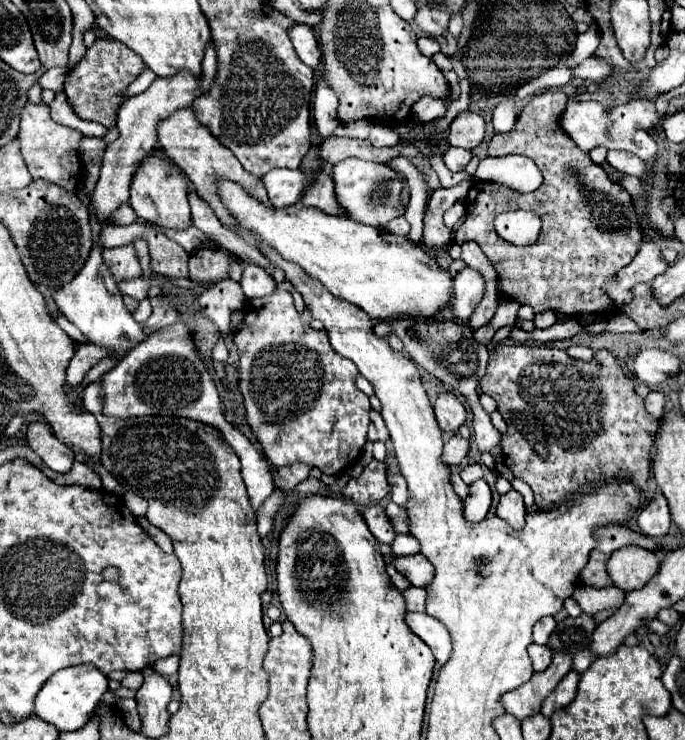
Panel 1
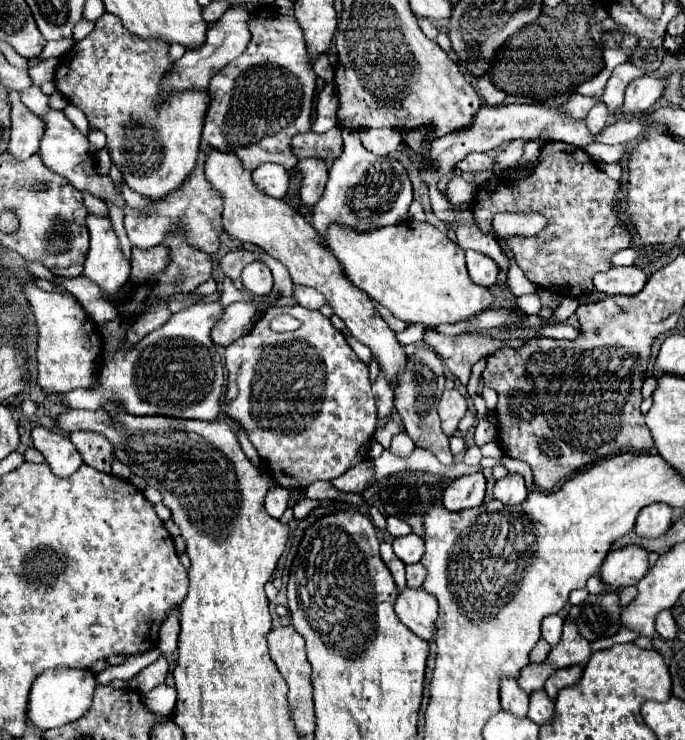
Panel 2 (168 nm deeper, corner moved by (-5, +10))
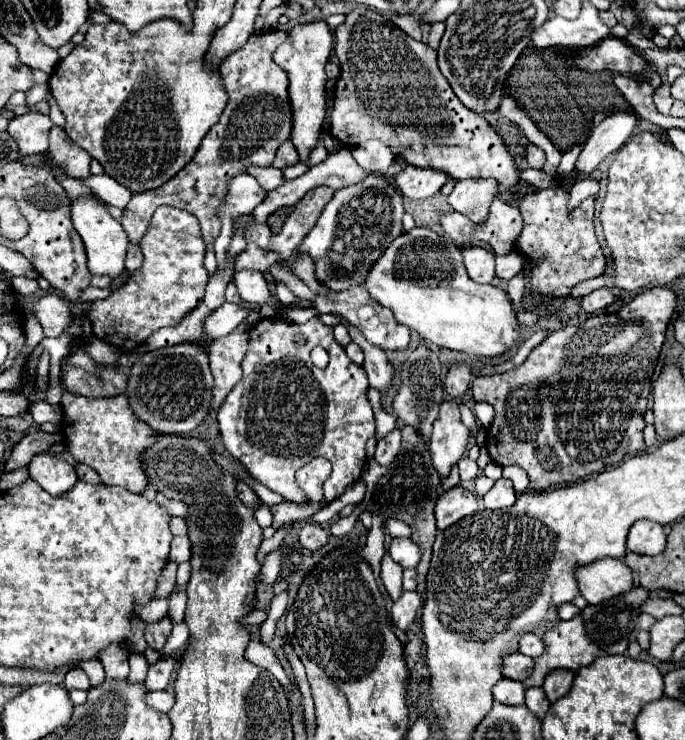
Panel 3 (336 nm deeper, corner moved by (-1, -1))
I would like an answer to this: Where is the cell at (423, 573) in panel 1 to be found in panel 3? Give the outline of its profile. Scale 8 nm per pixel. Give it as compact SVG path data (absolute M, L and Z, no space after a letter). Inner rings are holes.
M410 538L392 540L388 552L390 552L392 560L398 562L402 568L416 568L420 562L420 548L416 544L412 544Z

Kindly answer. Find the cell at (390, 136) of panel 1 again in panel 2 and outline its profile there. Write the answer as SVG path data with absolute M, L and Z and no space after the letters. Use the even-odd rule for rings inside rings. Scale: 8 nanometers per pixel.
M392 127L362 129L360 141L368 151L372 151L376 155L390 155L402 143L402 133L398 129L392 129Z

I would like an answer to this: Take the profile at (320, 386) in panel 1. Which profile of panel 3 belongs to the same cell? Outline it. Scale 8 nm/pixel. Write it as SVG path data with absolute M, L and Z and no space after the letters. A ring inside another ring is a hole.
M264 318L250 328L250 346L242 360L242 372L244 376L238 384L240 398L234 398L228 406L224 400L218 410L218 424L226 450L244 464L250 476L254 476L266 488L282 494L288 502L306 500L304 492L296 484L294 472L314 456L324 456L332 462L332 474L324 482L324 498L328 502L338 498L350 484L360 480L366 462L366 442L374 434L374 416L368 402L370 384L364 368L354 364L346 356L344 348L334 340L330 326L322 324L320 320L308 320L306 324L288 324L280 318ZM298 334L306 338L304 344L296 342ZM314 344L322 346L330 356L330 362L324 370L310 364L310 350L314 348Z

